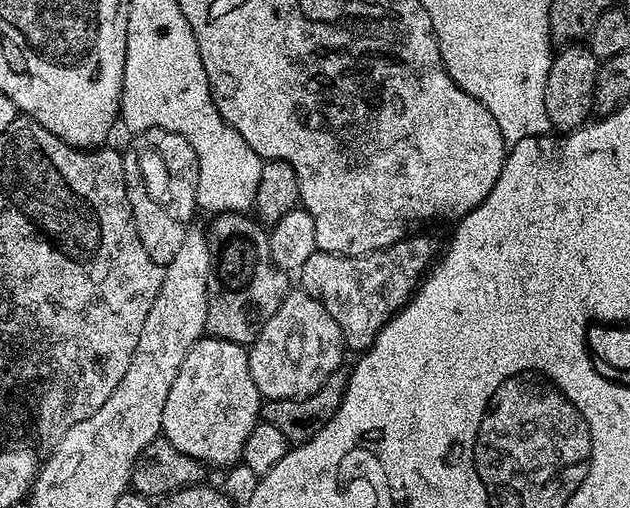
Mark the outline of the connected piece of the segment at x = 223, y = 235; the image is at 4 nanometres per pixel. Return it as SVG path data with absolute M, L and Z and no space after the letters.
M224 211L215 214L208 226L211 257L205 334L243 345L253 343L292 287L291 276L272 261L267 228L250 217L246 213Z

